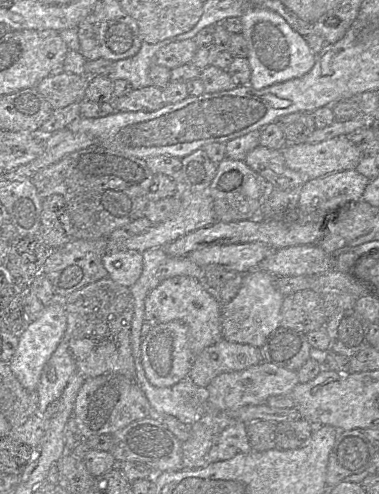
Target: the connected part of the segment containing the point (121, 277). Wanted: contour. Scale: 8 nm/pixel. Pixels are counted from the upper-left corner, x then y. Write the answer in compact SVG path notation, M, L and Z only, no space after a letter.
M110 249L102 255L108 278L130 288L142 272L143 255L136 250Z

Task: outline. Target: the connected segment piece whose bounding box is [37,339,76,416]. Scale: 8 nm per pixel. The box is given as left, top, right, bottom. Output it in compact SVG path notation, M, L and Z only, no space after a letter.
M64 339L43 367L37 386L37 413L44 415L49 403L59 400L71 376L76 372L76 363Z

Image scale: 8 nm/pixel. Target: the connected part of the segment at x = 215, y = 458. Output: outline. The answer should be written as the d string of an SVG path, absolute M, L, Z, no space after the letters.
M206 412L191 425L190 437L182 443L183 468L204 468L212 463L230 460L237 454L249 454L252 451L244 423L220 412Z

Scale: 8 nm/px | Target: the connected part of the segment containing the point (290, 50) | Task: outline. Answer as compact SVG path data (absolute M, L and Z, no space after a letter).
M249 7L242 14L241 22L251 68L249 85L254 89L260 90L273 84L300 78L313 68L315 56L305 37L297 33L276 12L261 7Z

